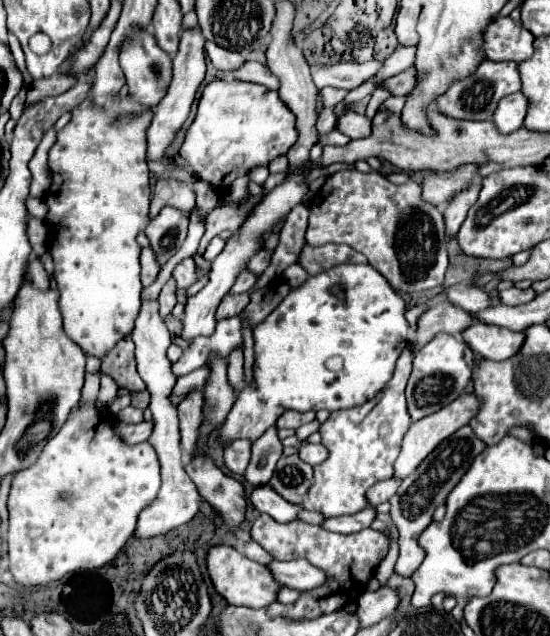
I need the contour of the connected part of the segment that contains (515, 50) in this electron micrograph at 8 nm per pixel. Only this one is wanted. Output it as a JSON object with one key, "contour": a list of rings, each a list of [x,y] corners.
{"contour":[[[499,17],[483,31],[481,51],[487,61],[523,61],[533,55],[533,35],[509,17]]]}

